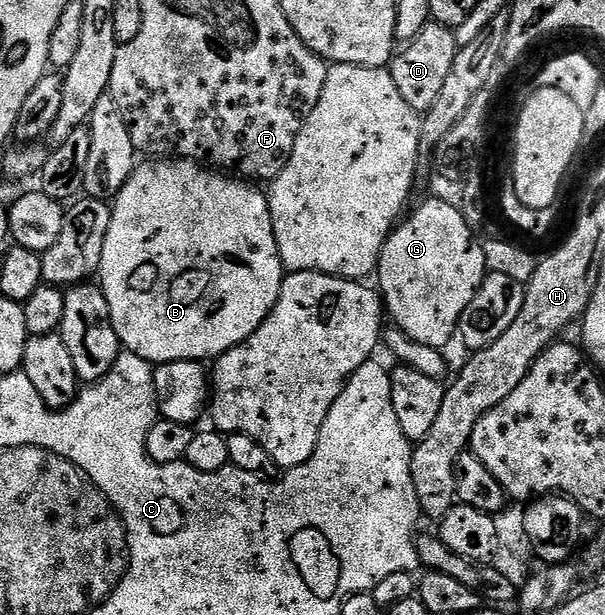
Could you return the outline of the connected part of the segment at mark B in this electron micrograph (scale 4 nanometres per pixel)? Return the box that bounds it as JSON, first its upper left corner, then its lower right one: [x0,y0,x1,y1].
[97,158,285,366]

